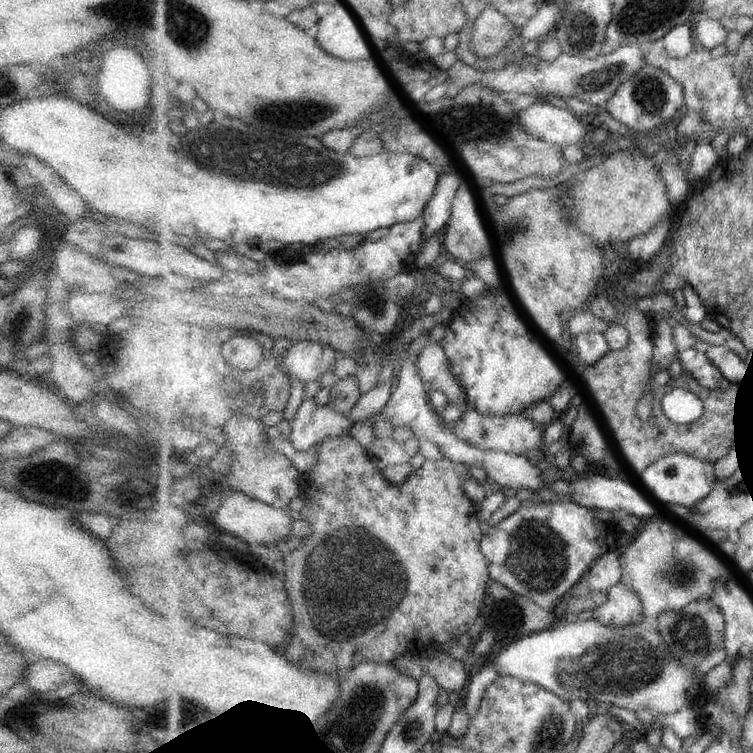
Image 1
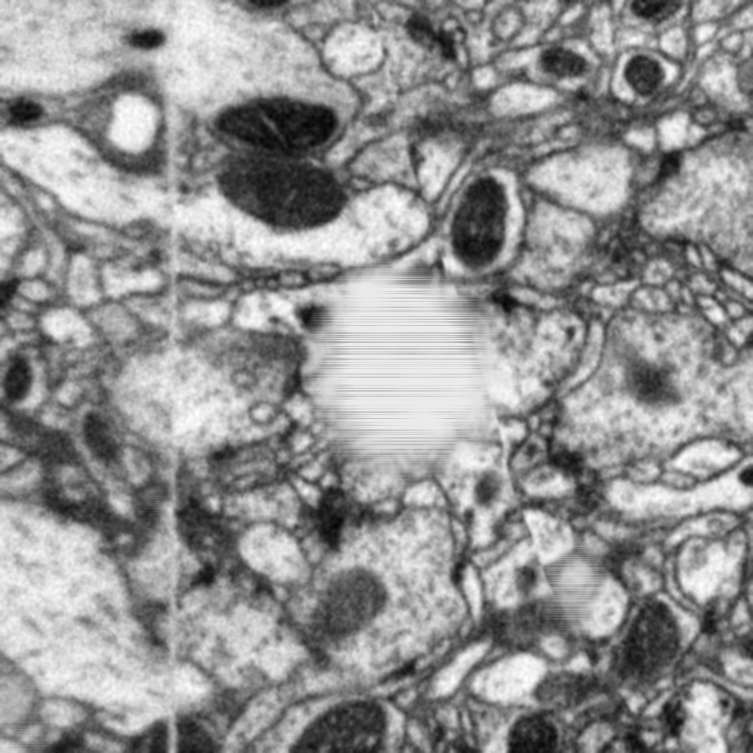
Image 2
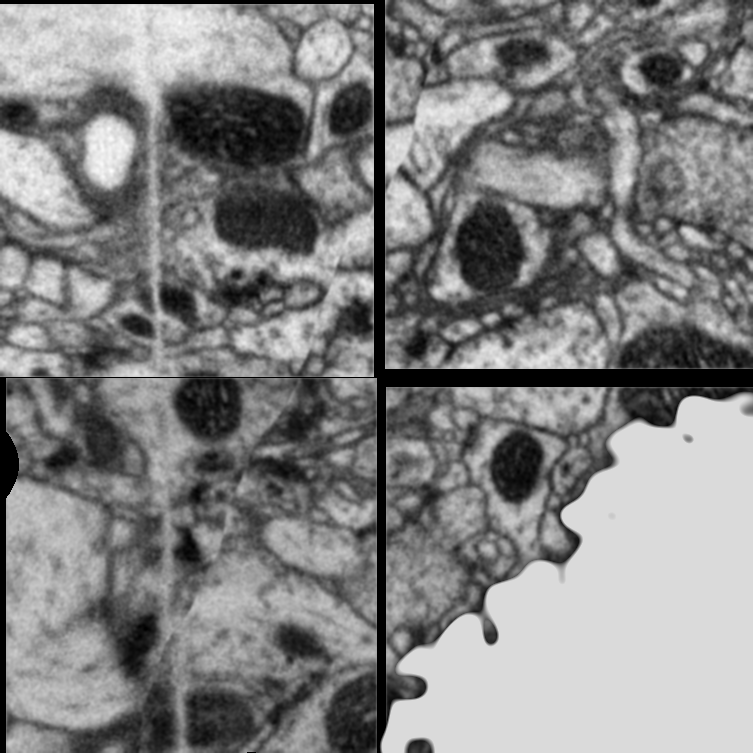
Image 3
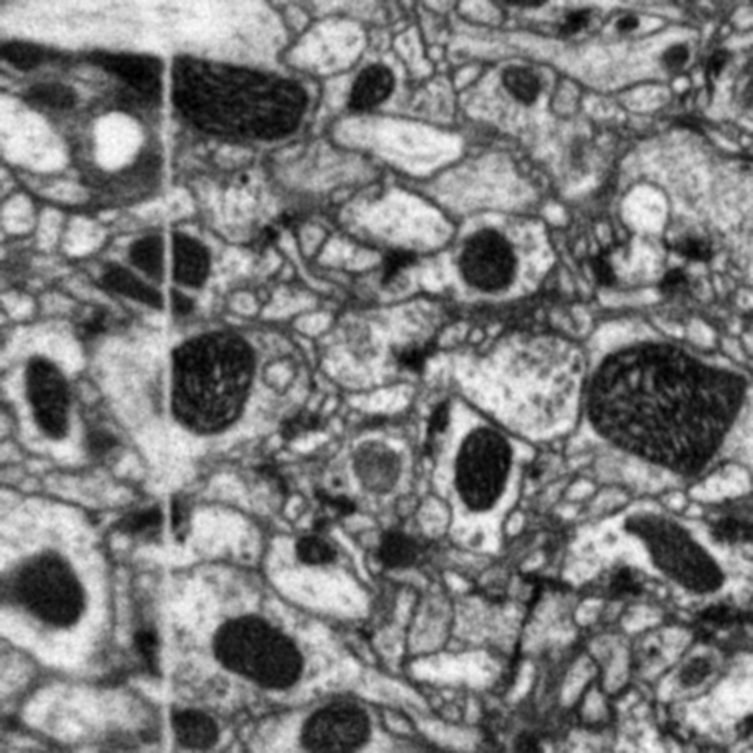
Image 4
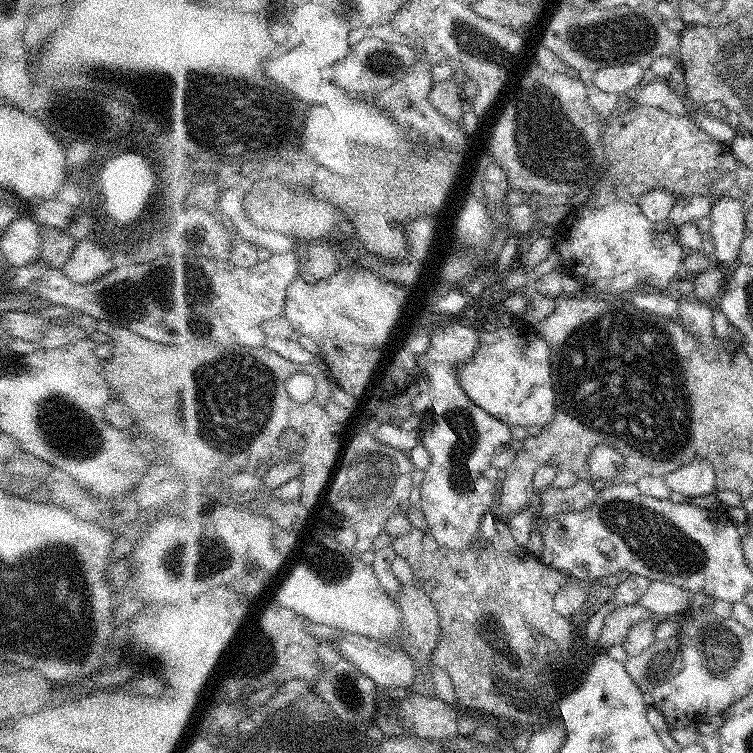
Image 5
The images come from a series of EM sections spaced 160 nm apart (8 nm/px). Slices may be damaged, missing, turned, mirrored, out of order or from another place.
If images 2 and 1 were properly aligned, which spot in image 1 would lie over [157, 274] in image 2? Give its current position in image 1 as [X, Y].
[149, 246]

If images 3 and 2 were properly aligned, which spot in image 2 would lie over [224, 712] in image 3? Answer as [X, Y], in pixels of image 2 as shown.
[202, 737]

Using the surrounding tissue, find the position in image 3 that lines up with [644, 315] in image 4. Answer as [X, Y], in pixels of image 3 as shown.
[658, 284]

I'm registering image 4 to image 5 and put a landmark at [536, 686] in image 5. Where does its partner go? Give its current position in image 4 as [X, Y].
[540, 673]

